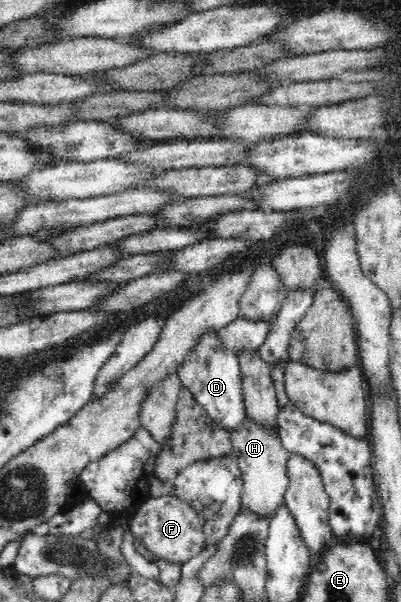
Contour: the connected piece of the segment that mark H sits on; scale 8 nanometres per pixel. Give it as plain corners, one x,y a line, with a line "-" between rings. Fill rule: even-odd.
245,417
245,420
230,432
230,438
232,449
229,456
237,461
243,481
242,508
265,515
270,520
284,501
288,487
286,466
290,457
289,451
283,446
278,431
273,427
259,425
249,417

